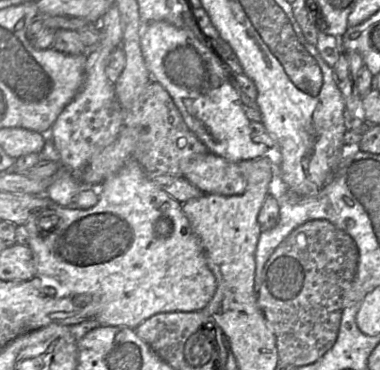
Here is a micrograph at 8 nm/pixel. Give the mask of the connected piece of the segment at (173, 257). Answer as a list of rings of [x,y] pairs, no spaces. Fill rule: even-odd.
[[[129,159],[119,171],[104,180],[99,186],[98,194],[98,203],[89,209],[55,206],[31,214],[24,225],[29,233],[28,247],[33,253],[37,275],[52,277],[60,283],[60,292],[54,297],[71,297],[75,305],[83,311],[86,319],[94,319],[100,326],[125,326],[131,329],[136,329],[142,322],[159,313],[204,310],[215,294],[216,279],[207,265],[202,244],[182,210],[182,204],[156,185],[152,177],[134,159]],[[162,218],[170,220],[173,225],[172,234],[167,238],[158,237],[154,231],[155,223]]]

